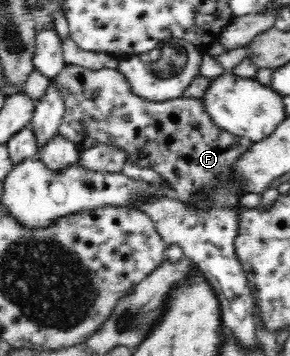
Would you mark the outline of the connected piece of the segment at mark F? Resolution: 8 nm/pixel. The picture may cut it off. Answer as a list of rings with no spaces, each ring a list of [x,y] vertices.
[[[67,64],[62,73],[52,80],[59,90],[65,113],[58,133],[63,139],[73,143],[79,153],[94,148],[99,144],[117,146],[125,152],[125,161],[133,162],[143,168],[162,170],[173,180],[174,194],[183,203],[193,201],[199,197],[199,189],[219,187],[231,175],[233,163],[245,153],[252,144],[248,138],[232,135],[215,126],[209,114],[203,110],[201,99],[181,98],[170,99],[166,102],[155,103],[141,100],[131,92],[129,82],[125,81],[118,69],[99,69],[91,71],[85,67]]]

